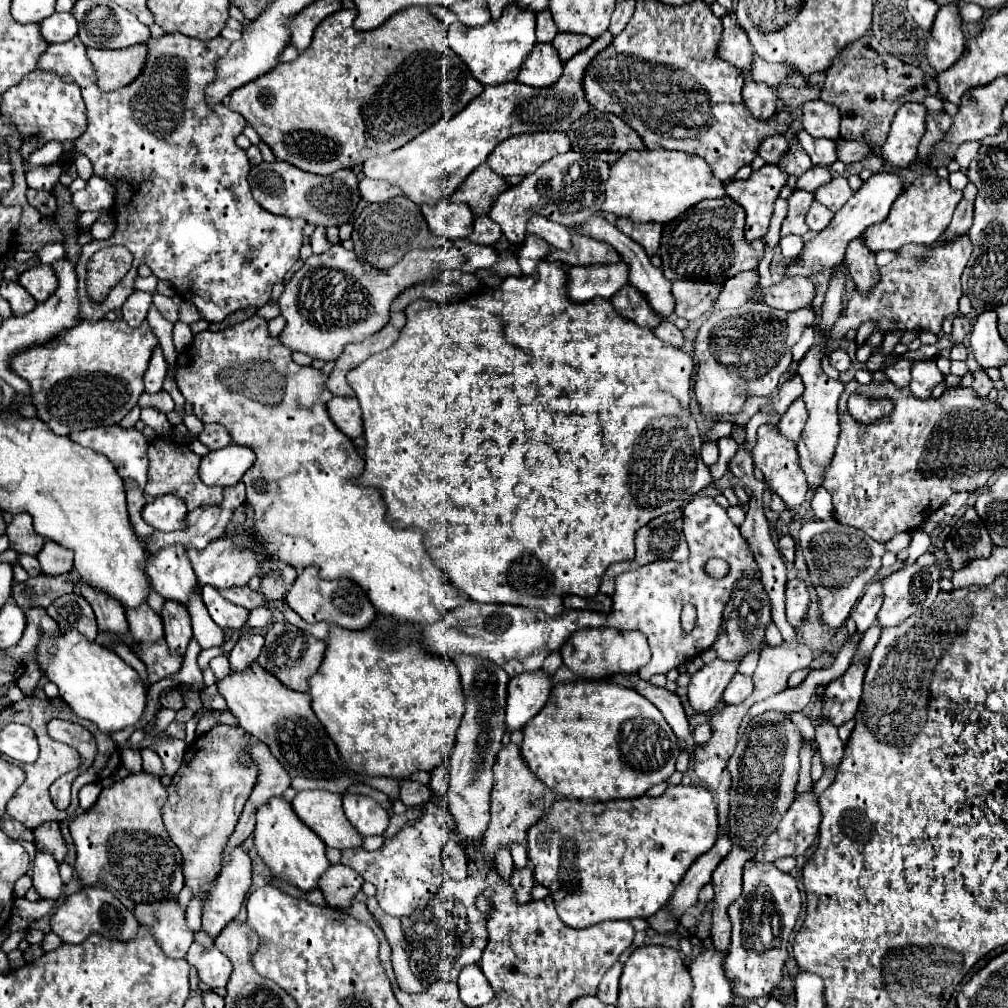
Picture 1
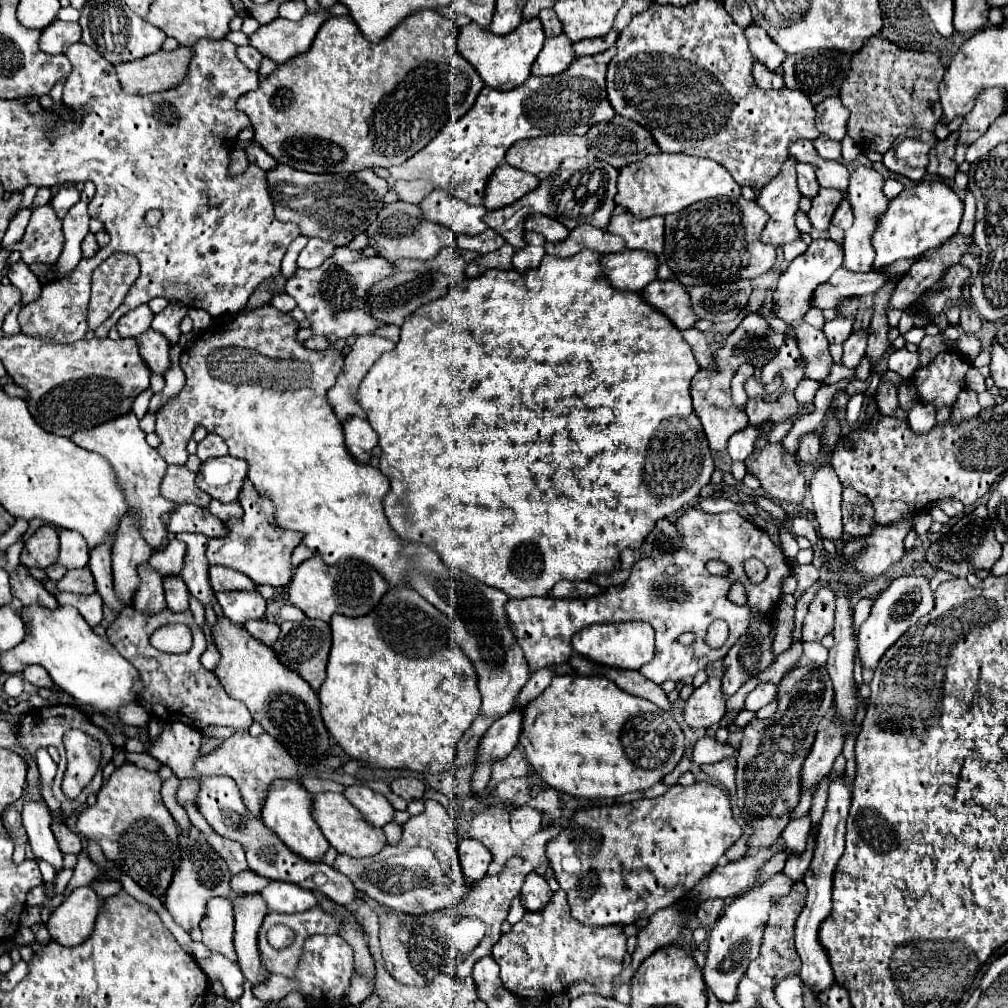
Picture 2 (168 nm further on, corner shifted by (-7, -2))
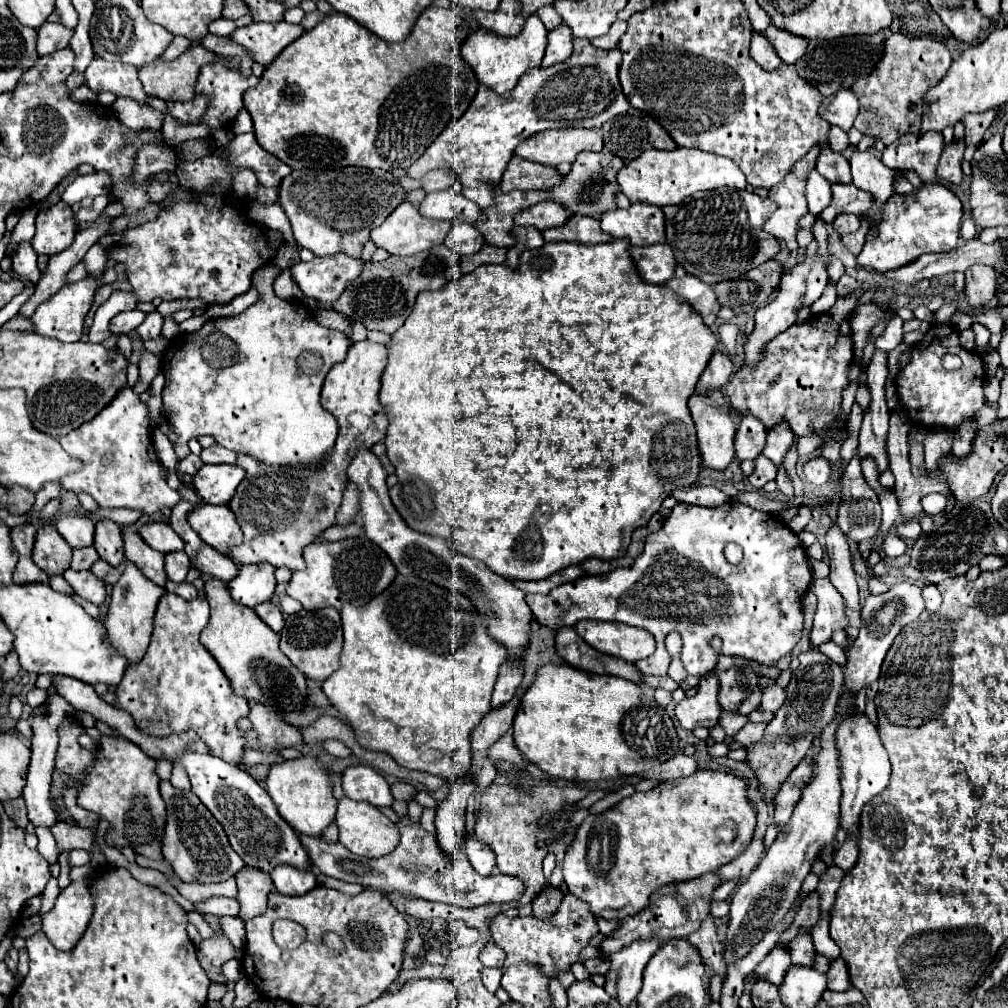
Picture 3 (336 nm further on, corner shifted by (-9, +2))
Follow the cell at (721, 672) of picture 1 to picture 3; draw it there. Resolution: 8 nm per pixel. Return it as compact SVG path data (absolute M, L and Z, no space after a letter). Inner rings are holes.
M715 674L701 678L699 692L675 706L675 716L685 730L693 730L699 726L713 728L719 722L721 710L717 704L717 688L719 682Z

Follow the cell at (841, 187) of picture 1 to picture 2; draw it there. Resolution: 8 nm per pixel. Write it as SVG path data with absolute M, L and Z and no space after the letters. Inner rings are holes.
M845 196L845 202L841 202L841 206L837 206L835 214L833 214L833 224L847 230L853 224L853 206L849 206L849 198Z

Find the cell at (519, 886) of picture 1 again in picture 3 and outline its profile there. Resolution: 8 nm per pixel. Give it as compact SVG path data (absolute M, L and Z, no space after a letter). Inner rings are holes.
M545 888L533 900L533 916L535 918L551 918L551 914L555 914L555 910L559 908L561 900L563 900L563 892L559 888Z

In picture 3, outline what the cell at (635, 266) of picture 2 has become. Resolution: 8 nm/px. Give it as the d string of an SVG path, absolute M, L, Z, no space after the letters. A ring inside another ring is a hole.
M653 244L653 246L633 246L631 256L637 264L641 278L649 284L663 284L675 274L675 258L671 246Z

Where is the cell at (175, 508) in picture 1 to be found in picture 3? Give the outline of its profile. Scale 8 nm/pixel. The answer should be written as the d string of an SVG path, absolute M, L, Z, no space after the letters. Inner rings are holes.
M203 502L189 512L189 524L205 544L225 556L229 556L227 550L231 550L231 546L239 546L239 542L243 542L243 532L235 520L235 514L231 514L227 506Z

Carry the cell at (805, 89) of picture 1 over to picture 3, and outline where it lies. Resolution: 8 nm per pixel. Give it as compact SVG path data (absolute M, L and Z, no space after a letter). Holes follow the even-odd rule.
M885 34L873 36L849 36L849 38L835 38L835 40L811 40L805 56L795 64L801 78L813 84L823 96L831 96L841 88L851 88L851 84L859 78L871 74L871 70L879 64L883 56L883 42Z

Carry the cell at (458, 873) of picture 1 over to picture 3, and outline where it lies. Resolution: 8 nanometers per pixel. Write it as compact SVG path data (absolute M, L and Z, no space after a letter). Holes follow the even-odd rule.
M469 838L465 846L467 846L465 850L467 858L475 868L475 872L479 872L481 876L491 876L495 872L495 852L487 844L473 838Z

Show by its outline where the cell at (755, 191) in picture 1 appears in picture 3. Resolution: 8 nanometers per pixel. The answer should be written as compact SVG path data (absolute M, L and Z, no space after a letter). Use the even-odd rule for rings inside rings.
M815 146L803 160L795 162L789 174L781 184L769 190L769 200L773 200L779 208L771 218L765 222L763 230L773 234L781 240L791 252L799 248L797 236L797 220L807 214L807 200L805 200L805 186L807 174L815 168L815 158L819 156L819 146Z

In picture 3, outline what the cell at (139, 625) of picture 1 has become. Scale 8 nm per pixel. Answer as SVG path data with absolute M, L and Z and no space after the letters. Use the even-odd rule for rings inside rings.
M127 524L123 528L123 542L125 542L125 558L131 560L151 582L157 586L165 586L165 570L163 570L163 554L151 550L143 538L137 534L135 524Z

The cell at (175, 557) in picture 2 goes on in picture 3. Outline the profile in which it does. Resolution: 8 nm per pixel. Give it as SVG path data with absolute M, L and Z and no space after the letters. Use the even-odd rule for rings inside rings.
M147 522L141 524L139 528L141 538L155 550L159 550L161 554L167 552L177 552L183 550L183 540L175 534L175 530L171 530L169 524L165 522Z

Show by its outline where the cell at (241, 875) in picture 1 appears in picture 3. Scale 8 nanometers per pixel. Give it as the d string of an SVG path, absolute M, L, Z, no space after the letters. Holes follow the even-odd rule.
M213 934L213 938L203 940L199 944L197 958L199 958L199 964L203 966L203 970L205 970L205 974L209 976L211 982L227 984L221 968L227 960L235 958L235 948L233 948L231 940L225 934L221 934L221 936Z

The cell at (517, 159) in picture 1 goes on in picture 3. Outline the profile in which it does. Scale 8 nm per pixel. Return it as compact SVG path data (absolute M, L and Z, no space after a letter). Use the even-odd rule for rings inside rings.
M569 128L569 130L543 130L533 134L523 144L517 146L515 154L539 162L557 166L561 162L575 162L577 154L583 150L599 152L603 148L603 138L599 130Z

